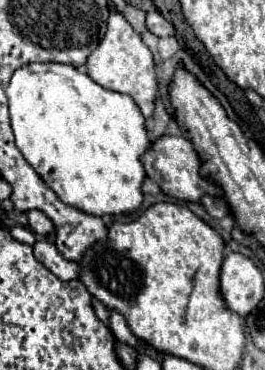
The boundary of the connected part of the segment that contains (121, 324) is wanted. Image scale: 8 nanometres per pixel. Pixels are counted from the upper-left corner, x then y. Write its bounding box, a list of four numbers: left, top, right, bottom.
[109,311,139,347]

